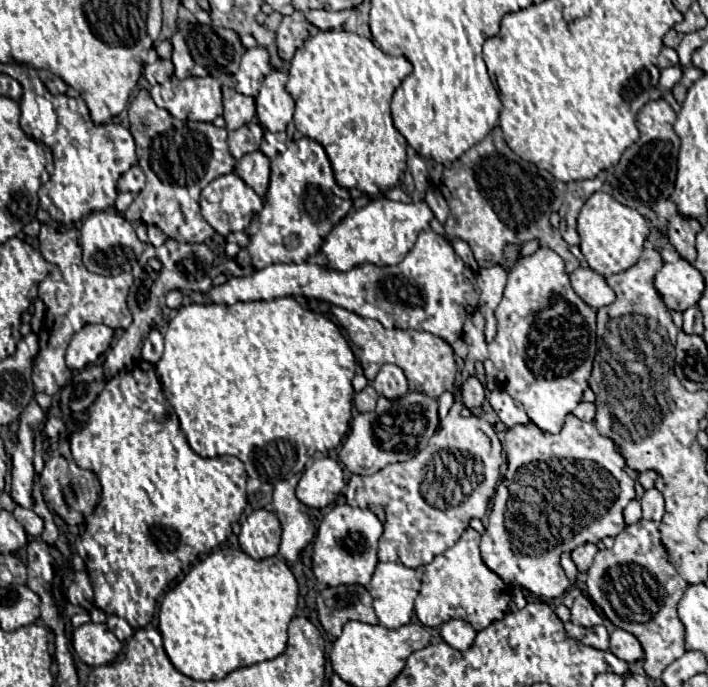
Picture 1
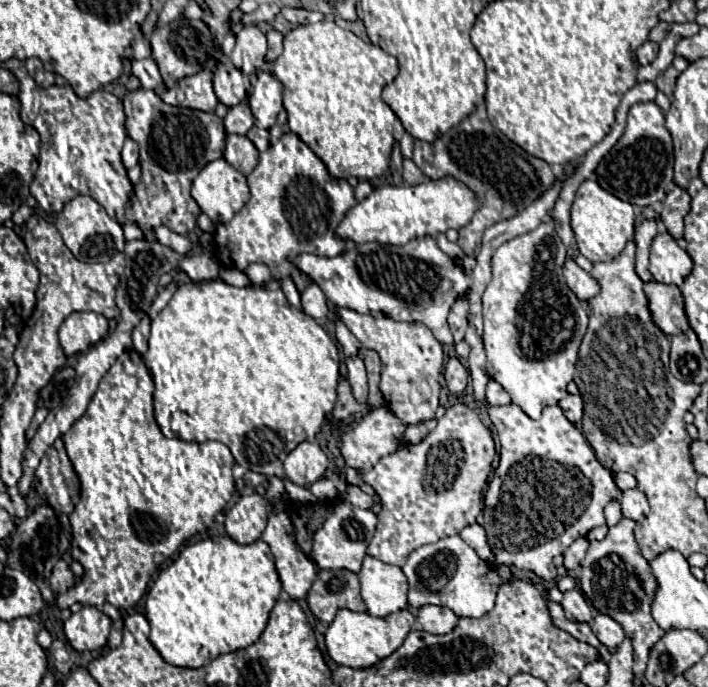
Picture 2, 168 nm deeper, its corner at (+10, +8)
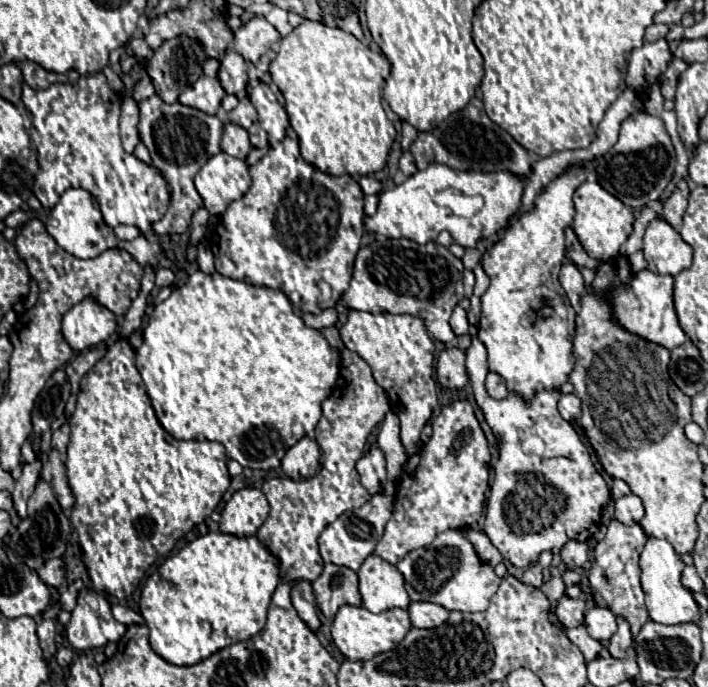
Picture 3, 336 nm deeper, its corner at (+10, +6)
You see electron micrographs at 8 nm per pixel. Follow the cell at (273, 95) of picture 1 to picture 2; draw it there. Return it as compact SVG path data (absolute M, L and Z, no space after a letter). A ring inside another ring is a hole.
M267 71L257 73L257 83L249 95L249 107L255 117L255 125L263 129L271 129L277 121L279 111L283 109L281 103L283 85Z

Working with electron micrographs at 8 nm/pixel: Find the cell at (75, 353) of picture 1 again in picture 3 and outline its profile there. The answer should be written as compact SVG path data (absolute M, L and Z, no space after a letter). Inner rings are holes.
M93 297L83 299L63 315L63 335L75 351L107 341L117 328L115 313L99 305Z

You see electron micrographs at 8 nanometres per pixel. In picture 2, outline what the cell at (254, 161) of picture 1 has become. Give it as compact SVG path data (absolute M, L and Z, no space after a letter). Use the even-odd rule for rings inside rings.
M227 137L227 147L225 147L223 157L239 173L243 173L247 177L259 161L259 151L247 137Z

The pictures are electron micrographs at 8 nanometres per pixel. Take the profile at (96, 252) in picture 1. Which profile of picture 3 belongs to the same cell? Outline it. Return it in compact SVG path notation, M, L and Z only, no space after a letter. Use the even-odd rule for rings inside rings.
M67 189L61 195L59 203L51 209L45 227L61 249L65 249L67 253L71 253L79 259L93 259L93 257L101 255L103 251L117 247L117 243L119 243L113 229L103 221L103 215L101 215L93 195L85 189Z

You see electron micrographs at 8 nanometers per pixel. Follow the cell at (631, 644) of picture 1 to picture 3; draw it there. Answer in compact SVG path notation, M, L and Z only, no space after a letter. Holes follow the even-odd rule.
M591 607L585 613L583 625L587 627L589 635L593 635L593 639L607 641L607 639L611 639L613 631L617 629L617 619L607 607Z

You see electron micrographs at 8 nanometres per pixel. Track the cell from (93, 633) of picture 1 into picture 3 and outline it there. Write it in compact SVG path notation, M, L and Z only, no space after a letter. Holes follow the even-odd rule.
M83 589L79 591L77 605L71 611L67 625L67 639L75 649L95 649L109 641L119 641L127 627L111 615L111 605L105 595Z

